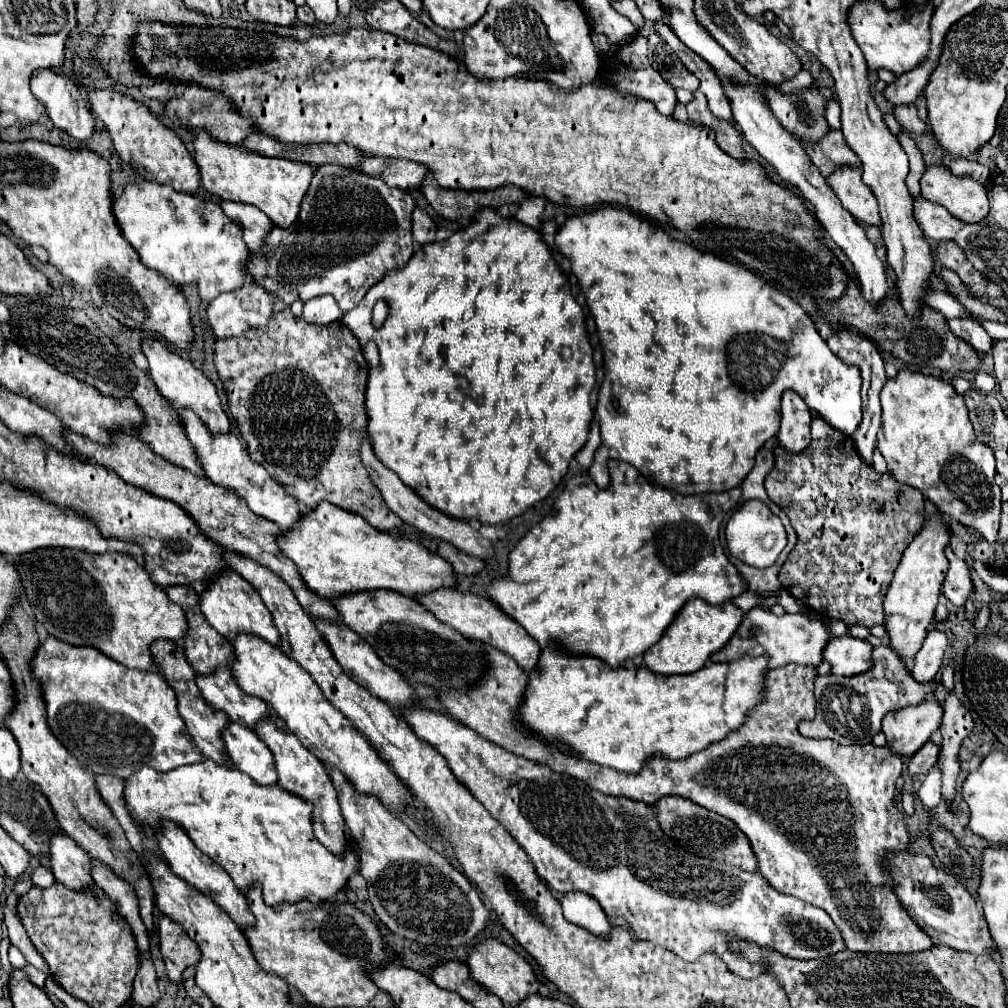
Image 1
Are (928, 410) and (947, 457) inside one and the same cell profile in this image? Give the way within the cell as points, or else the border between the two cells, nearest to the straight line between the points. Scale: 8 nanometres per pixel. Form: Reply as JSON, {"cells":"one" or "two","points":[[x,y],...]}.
{"cells":"one","points":[[936,434]]}

